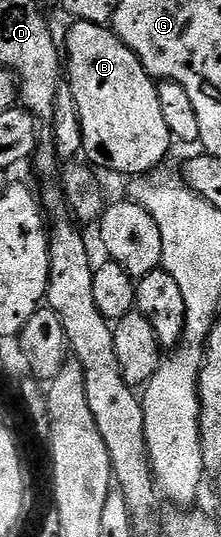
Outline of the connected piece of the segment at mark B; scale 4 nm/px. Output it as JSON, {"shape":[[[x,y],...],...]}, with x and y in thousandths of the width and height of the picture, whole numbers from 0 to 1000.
{"shape":[[[348,37],[321,45],[308,93],[299,86],[299,156],[335,171],[335,194],[353,194],[380,263],[376,292],[398,292],[394,300],[421,311],[457,309],[525,324],[679,322],[756,291],[760,277],[787,272],[778,248],[769,238],[751,238],[751,223],[733,216],[733,194],[715,194],[710,155],[520,56],[484,47]]]}

